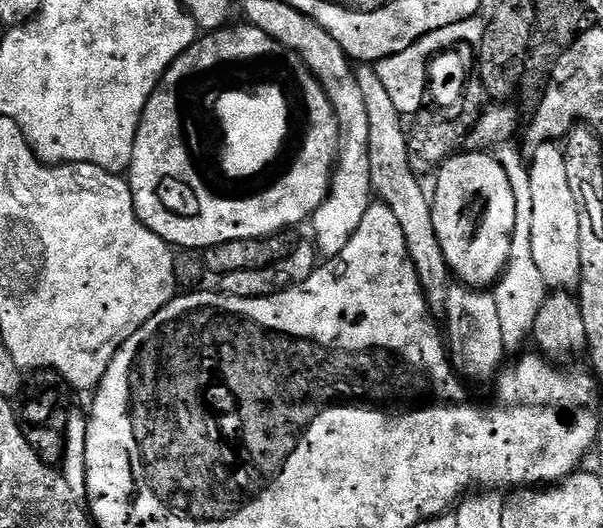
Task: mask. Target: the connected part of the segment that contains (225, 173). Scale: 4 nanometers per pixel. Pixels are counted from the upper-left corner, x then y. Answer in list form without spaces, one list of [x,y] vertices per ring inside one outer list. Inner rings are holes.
[[[247,23],[229,24],[223,29],[205,32],[190,48],[185,51],[164,72],[160,86],[146,103],[140,126],[134,139],[134,155],[126,173],[126,180],[132,187],[132,198],[138,219],[154,235],[158,235],[170,246],[180,249],[200,249],[207,251],[218,243],[230,243],[234,239],[254,239],[269,237],[272,233],[283,233],[291,230],[291,225],[300,225],[316,213],[321,203],[328,197],[328,189],[332,186],[332,175],[336,168],[336,156],[340,153],[340,128],[334,107],[326,95],[326,91],[318,83],[318,79],[308,70],[304,62],[293,49],[286,49],[266,31],[256,25]],[[280,69],[280,81],[272,77],[272,73]],[[296,105],[306,109],[299,113],[300,123],[296,123]]]

